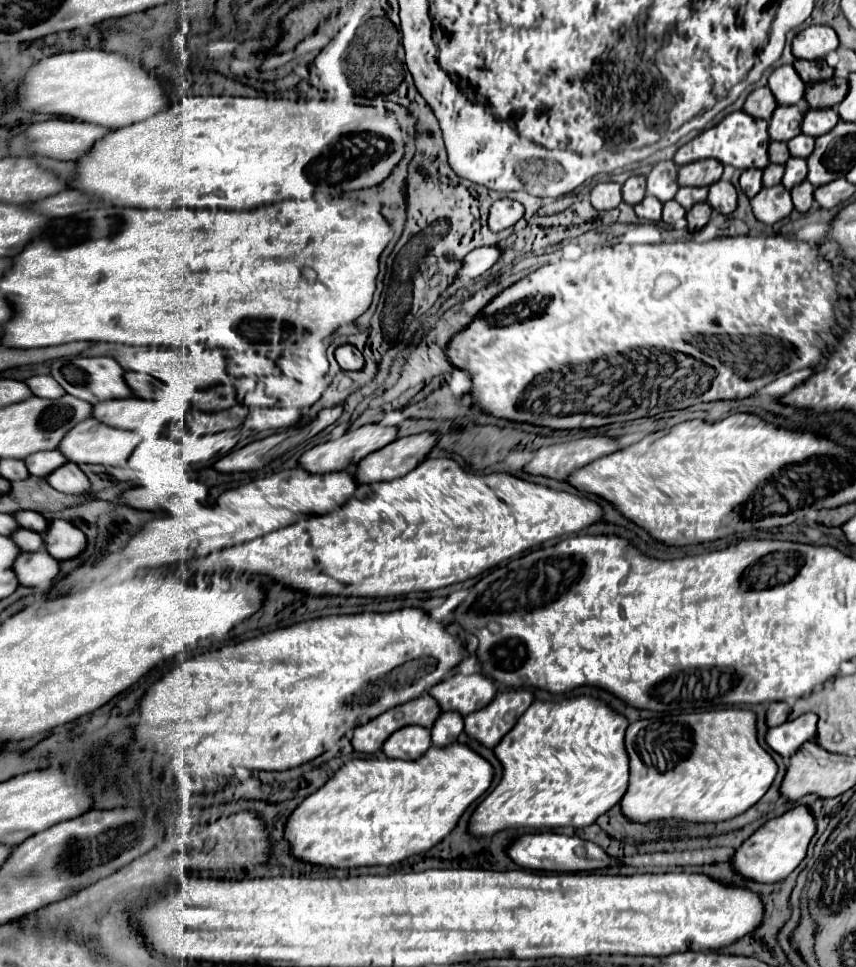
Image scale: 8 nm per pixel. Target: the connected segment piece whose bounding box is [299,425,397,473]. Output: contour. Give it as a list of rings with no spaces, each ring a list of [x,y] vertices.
[[[363,425],[359,429],[351,429],[347,431],[341,439],[335,441],[325,441],[315,445],[313,449],[305,451],[299,457],[299,465],[301,469],[305,469],[307,473],[331,473],[331,471],[351,471],[353,465],[357,465],[363,457],[367,457],[369,453],[385,447],[387,443],[391,443],[397,435],[397,427],[381,427],[381,425]]]

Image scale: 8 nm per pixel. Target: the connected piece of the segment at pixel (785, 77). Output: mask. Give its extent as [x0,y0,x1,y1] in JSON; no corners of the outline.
[769,65,805,105]

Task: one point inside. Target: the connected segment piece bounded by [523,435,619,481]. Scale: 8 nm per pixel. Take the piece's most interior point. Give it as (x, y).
(556, 461)

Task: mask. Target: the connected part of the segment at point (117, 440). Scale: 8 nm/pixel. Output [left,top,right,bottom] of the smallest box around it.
[59,417,135,467]

